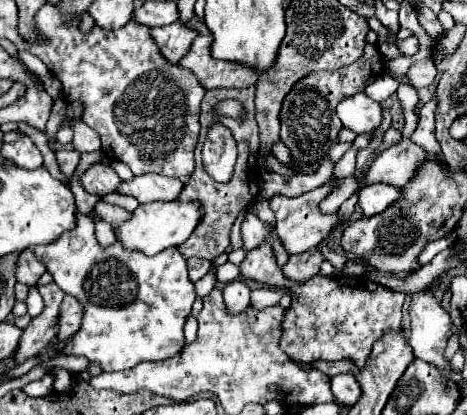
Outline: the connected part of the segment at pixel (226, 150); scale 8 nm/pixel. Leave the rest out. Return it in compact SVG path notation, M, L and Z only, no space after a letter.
M213 125L203 145L203 165L213 179L227 183L231 179L237 159L237 147L233 135L223 125Z

